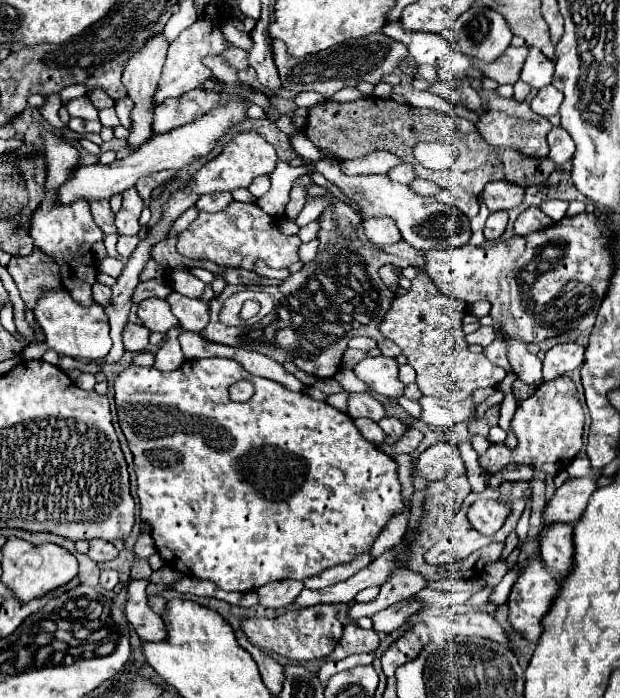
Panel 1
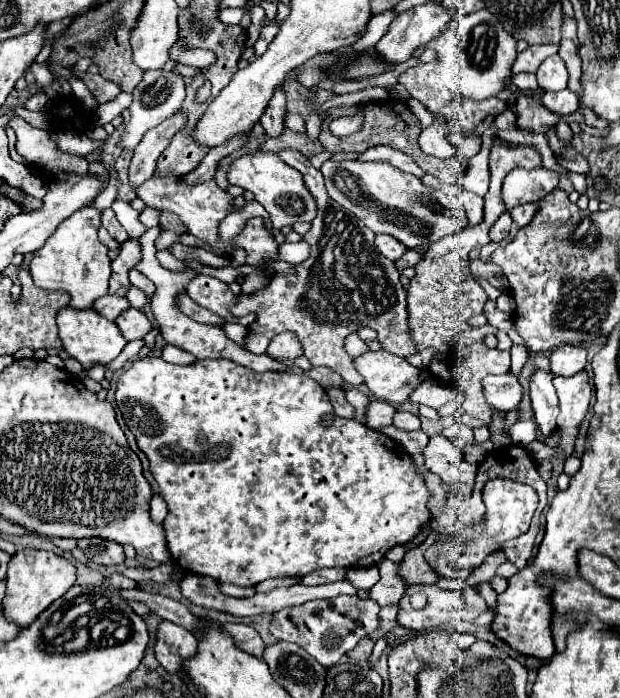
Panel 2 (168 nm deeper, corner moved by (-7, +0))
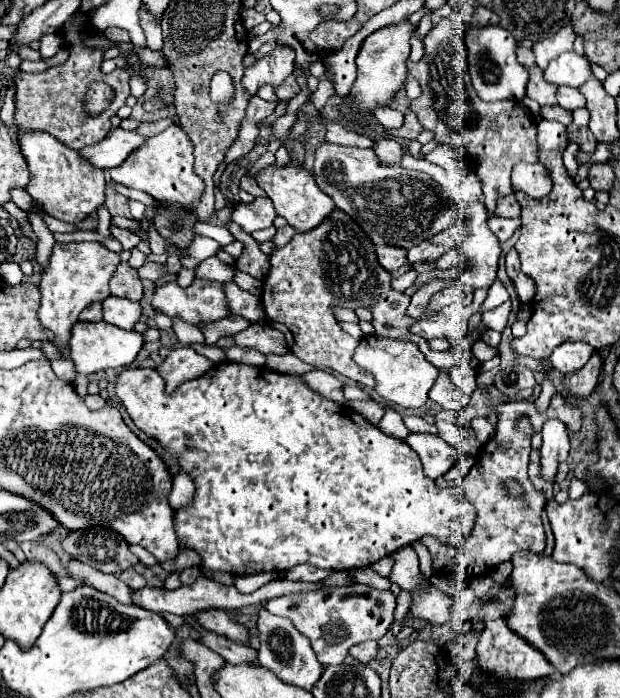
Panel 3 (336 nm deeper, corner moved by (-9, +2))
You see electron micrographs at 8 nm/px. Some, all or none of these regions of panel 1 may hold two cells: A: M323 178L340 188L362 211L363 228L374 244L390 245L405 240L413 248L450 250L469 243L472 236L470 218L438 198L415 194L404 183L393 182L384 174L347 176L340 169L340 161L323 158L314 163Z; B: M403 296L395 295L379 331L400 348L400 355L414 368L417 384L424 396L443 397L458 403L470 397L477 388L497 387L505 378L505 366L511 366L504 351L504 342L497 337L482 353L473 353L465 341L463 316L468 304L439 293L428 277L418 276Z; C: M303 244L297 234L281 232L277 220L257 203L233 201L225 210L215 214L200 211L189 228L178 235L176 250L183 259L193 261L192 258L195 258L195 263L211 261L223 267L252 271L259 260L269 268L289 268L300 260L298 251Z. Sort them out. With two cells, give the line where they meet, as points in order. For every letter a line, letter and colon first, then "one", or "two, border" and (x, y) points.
A: two, border (362, 216), (364, 214), (370, 216), (389, 215), (394, 220), (402, 239)
B: two, border (481, 353), (493, 363), (504, 370)
C: one

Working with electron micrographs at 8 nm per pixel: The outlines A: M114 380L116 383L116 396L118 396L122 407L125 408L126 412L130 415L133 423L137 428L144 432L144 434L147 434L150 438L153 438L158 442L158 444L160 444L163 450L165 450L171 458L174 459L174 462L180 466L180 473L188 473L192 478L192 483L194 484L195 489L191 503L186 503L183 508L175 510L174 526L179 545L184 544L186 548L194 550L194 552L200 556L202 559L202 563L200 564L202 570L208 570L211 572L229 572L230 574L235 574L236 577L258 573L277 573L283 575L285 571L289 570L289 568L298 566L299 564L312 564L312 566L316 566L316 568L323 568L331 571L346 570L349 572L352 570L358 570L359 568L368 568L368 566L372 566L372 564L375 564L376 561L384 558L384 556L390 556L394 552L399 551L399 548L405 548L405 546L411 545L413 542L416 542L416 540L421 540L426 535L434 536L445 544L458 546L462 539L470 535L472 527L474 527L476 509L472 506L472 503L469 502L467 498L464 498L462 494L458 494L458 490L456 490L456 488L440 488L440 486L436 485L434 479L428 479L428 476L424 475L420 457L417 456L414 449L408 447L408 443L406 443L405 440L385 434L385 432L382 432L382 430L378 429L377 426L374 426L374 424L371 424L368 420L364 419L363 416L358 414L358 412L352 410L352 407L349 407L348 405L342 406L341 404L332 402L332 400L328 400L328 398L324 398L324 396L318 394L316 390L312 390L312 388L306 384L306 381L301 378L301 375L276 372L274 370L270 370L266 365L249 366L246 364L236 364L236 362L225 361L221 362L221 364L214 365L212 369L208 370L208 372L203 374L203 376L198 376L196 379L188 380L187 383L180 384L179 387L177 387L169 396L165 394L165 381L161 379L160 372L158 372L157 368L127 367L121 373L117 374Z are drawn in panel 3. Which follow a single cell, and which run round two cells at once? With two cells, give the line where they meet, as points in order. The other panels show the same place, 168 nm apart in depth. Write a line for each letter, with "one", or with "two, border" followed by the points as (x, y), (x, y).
A: one

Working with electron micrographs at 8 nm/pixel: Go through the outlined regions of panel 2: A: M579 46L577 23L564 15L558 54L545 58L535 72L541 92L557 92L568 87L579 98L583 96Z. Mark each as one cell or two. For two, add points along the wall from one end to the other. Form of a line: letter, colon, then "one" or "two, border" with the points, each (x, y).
A: two, border (558, 54), (567, 70), (567, 86)

